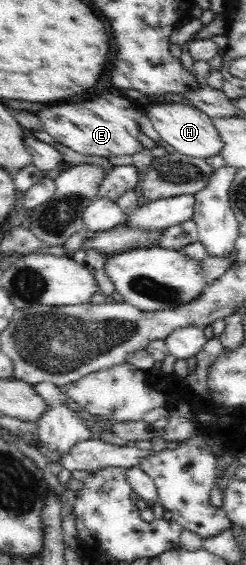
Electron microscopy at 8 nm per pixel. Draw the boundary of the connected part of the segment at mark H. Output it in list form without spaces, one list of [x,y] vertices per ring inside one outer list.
[[[165,101],[149,105],[145,111],[159,136],[167,144],[171,144],[177,153],[202,159],[219,154],[223,141],[212,123],[212,118],[200,108],[185,103]]]

